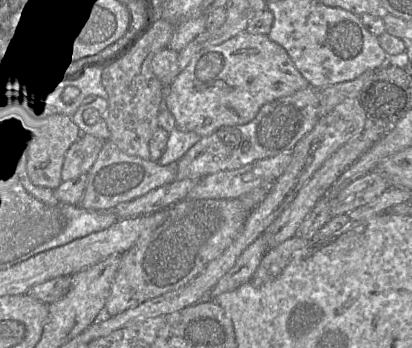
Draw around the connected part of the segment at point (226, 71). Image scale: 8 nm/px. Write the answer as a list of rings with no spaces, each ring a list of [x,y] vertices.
[[[245,30],[221,44],[208,46],[196,53],[185,69],[170,84],[169,93],[165,97],[165,103],[167,109],[175,119],[176,128],[182,131],[195,132],[200,137],[204,137],[213,134],[222,127],[246,124],[256,117],[263,105],[281,97],[290,96],[297,91],[305,89],[309,85],[309,82],[297,70],[287,51],[281,45],[272,41],[268,35],[250,34]]]

